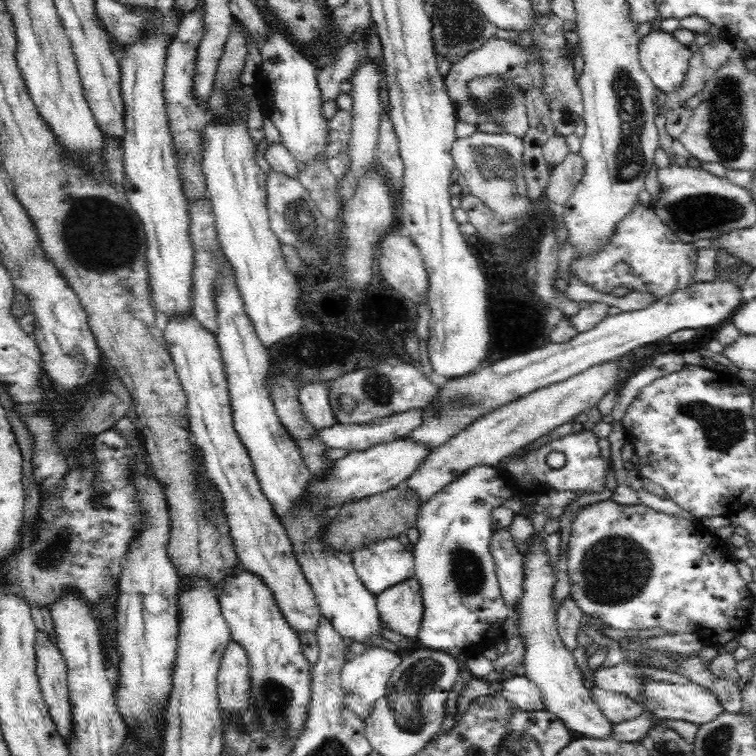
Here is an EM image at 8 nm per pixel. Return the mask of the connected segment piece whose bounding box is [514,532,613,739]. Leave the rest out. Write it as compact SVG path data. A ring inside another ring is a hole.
M534 532L531 542L533 546L524 554L524 593L515 607L520 613L519 632L524 637L524 668L525 678L534 682L541 691L544 709L557 716L569 728L572 734L576 733L588 738L608 738L612 734L612 723L606 719L598 707L591 692L592 684L585 678L582 670L576 665L572 652L562 642L558 633L557 610L553 604L554 588L556 586L557 571L551 562L546 549L545 534Z

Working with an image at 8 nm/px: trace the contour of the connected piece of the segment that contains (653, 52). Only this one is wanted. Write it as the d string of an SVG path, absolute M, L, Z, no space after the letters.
M652 29L639 42L640 65L656 86L658 95L682 86L692 55L692 50L662 29Z

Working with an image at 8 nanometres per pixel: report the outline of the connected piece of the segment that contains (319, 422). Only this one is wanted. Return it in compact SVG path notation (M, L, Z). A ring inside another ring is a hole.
M308 381L298 392L306 421L310 421L317 430L330 428L337 423L332 405L328 401L329 389L324 383L325 381Z

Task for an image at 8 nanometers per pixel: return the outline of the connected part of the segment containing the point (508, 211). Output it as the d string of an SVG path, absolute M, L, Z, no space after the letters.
M474 132L468 138L457 139L451 155L455 167L460 170L470 188L470 194L486 204L500 219L504 233L516 234L518 226L531 216L531 204L527 196L524 178L523 141L512 134L486 134Z

